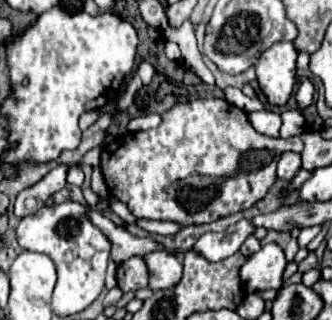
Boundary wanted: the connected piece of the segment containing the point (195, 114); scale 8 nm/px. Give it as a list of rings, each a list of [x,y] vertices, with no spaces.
[[[198,98],[198,100],[190,100],[190,102],[178,102],[174,104],[170,110],[166,110],[162,114],[162,124],[158,128],[150,128],[146,132],[136,132],[136,134],[126,134],[120,136],[118,140],[114,140],[110,146],[104,148],[102,152],[102,174],[106,178],[106,184],[110,188],[110,194],[114,198],[118,198],[120,202],[124,202],[130,212],[136,218],[152,218],[152,220],[170,220],[170,222],[178,222],[180,226],[192,226],[192,224],[210,224],[218,218],[230,216],[234,212],[246,210],[250,206],[254,206],[258,200],[262,200],[266,196],[266,192],[270,190],[270,186],[276,182],[276,158],[280,154],[284,154],[284,150],[296,150],[298,148],[298,140],[290,138],[290,142],[284,142],[282,138],[270,138],[264,136],[260,132],[256,132],[248,120],[248,114],[232,104],[228,104],[224,98]]]

